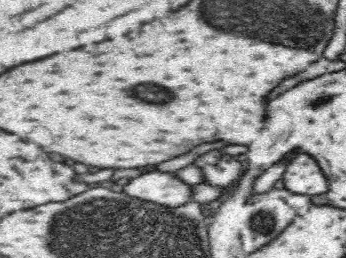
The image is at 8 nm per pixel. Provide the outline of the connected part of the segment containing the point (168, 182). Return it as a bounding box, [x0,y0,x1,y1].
[123,173,191,209]

